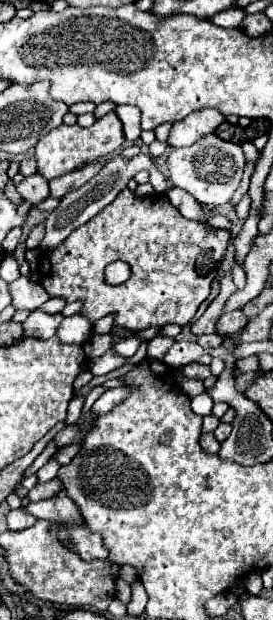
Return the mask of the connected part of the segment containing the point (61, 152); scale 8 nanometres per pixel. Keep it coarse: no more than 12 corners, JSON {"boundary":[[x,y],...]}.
{"boundary":[[122,123],[60,125],[36,143],[38,173],[66,175],[114,153]]}

